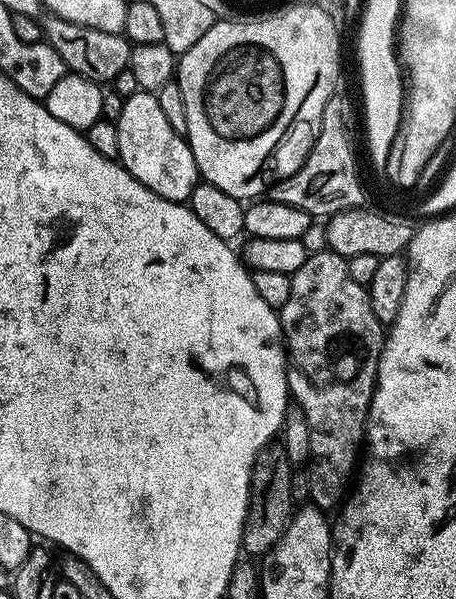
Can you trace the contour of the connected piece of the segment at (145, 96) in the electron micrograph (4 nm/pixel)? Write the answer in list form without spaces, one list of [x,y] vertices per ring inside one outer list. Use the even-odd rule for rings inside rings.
[[[138,91],[124,97],[122,114],[115,120],[118,130],[118,163],[142,186],[154,190],[167,200],[187,201],[198,183],[194,154],[187,139],[170,126],[162,106],[158,106],[155,91]]]

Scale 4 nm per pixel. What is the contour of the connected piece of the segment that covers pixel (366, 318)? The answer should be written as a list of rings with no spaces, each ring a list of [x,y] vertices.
[[[325,250],[309,254],[306,262],[302,262],[302,266],[298,266],[291,277],[290,298],[286,298],[286,306],[278,309],[286,356],[291,368],[288,373],[288,390],[295,407],[305,414],[310,432],[312,455],[306,468],[308,496],[312,499],[309,501],[321,512],[328,514],[331,508],[339,504],[341,507],[345,503],[358,472],[358,461],[366,440],[370,402],[376,393],[376,375],[380,352],[386,339],[386,328],[374,315],[367,287],[350,278],[348,261],[337,252]]]

